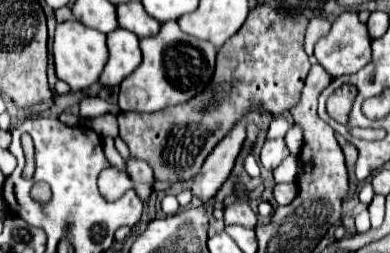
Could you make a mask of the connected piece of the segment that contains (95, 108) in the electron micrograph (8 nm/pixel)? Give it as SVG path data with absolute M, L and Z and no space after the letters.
M86 96L80 102L80 116L82 118L98 118L98 116L104 116L104 114L118 114L118 112L120 112L120 108L116 104L110 104L102 98Z

